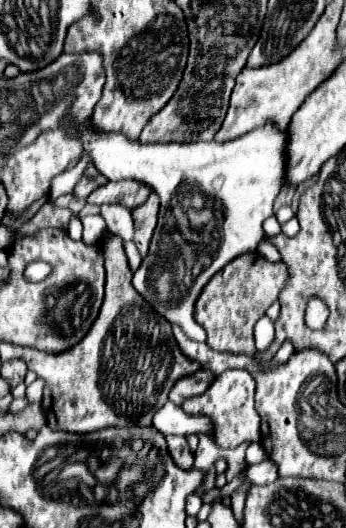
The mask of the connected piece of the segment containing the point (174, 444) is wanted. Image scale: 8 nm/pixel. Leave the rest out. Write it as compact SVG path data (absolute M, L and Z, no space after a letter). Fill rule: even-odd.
M170 434L170 436L166 436L166 442L168 442L168 450L170 450L176 466L188 470L188 468L194 464L194 454L192 454L192 450L188 448L186 436Z

